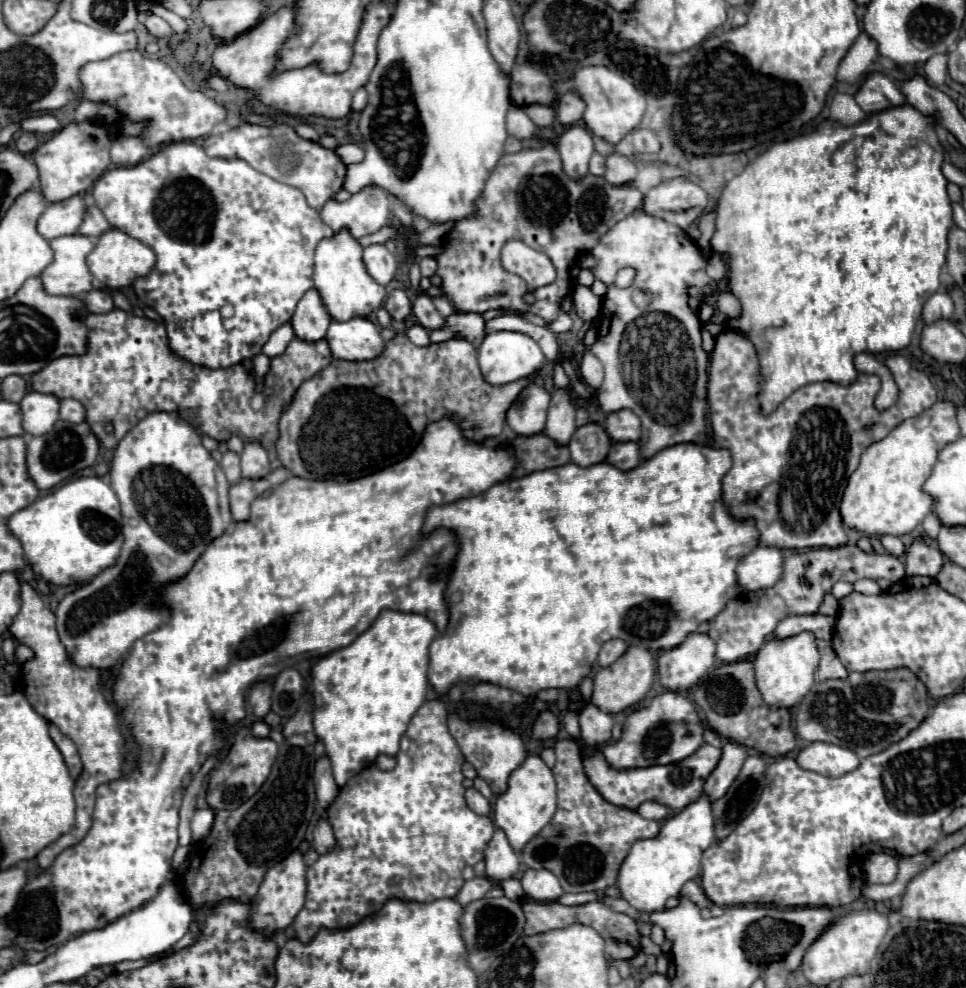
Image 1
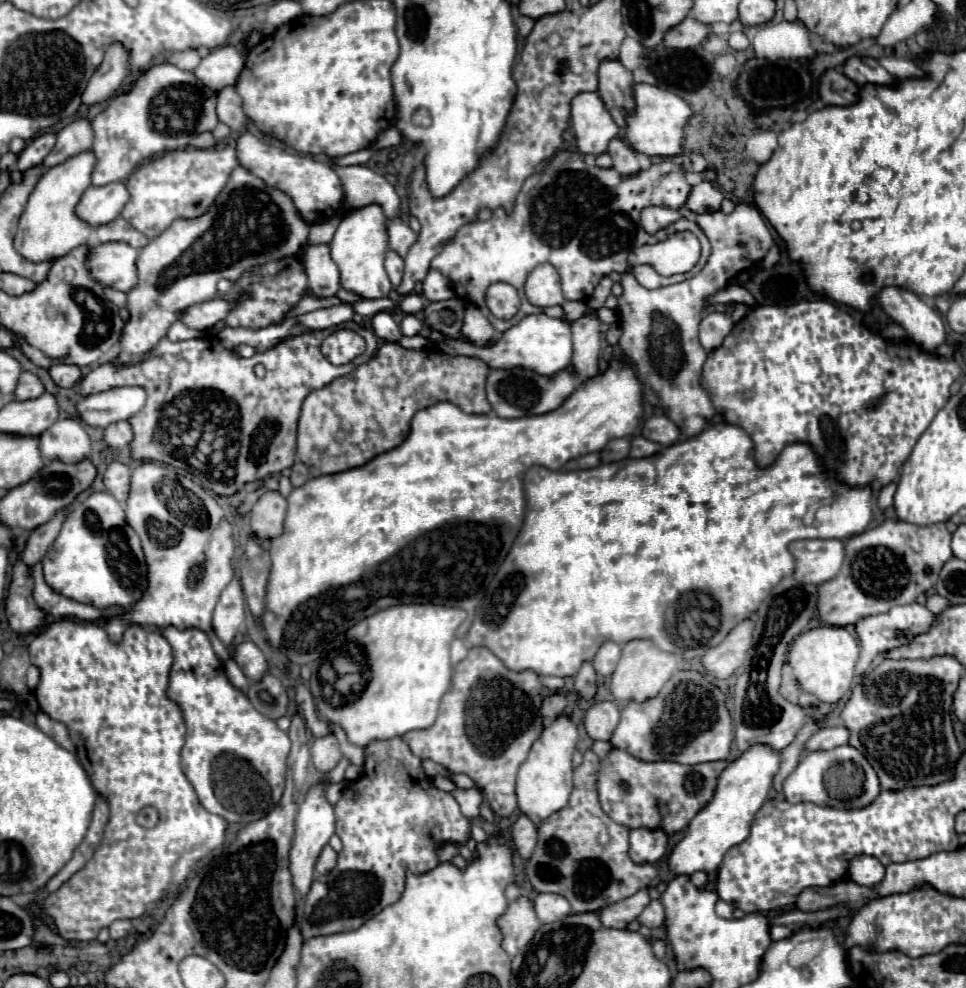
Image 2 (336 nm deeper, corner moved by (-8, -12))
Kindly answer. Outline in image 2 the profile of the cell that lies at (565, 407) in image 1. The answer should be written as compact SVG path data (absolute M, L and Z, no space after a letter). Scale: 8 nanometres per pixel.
M594 312L572 322L572 342L574 342L572 368L578 378L578 384L584 384L586 380L598 376L602 338L600 338L600 322L596 320Z

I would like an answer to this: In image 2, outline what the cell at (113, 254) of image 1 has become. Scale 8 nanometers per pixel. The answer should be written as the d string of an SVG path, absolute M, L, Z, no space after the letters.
M234 168L224 192L218 196L216 204L200 216L200 220L174 220L168 230L164 230L158 238L150 240L136 258L138 282L128 292L126 308L132 318L124 326L124 340L120 346L120 354L114 358L116 364L134 364L144 360L148 352L166 336L170 324L174 324L184 308L216 298L216 284L220 278L236 280L244 268L264 264L268 260L278 260L280 256L302 256L308 246L308 230L310 226L300 220L296 208L292 208L292 200L284 196L284 192L276 188L268 188L260 178L252 176L246 168Z

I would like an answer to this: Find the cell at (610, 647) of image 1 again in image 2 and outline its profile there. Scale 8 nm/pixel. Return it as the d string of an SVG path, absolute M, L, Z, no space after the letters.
M608 642L608 644L602 644L600 652L594 656L592 660L592 666L596 668L596 672L600 676L610 676L620 660L620 652L622 652L622 646L616 644L616 642Z

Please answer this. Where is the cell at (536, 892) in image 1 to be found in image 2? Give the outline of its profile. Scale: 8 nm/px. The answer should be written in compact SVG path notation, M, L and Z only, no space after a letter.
M538 894L534 900L534 908L536 908L540 922L562 920L564 916L572 912L568 900L564 900L564 896L560 894Z

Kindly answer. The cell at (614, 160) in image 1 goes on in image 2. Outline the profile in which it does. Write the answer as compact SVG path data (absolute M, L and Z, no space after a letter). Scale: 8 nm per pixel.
M614 138L612 144L608 146L608 154L612 156L614 170L620 176L634 176L634 174L640 172L640 166L638 166L638 160L636 160L636 152L626 142Z

